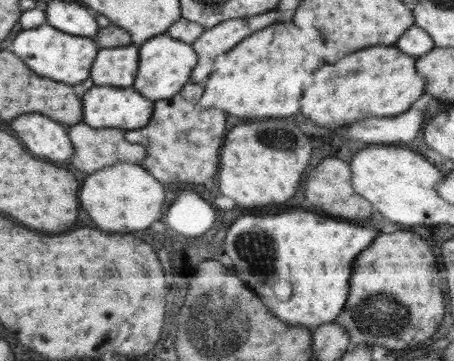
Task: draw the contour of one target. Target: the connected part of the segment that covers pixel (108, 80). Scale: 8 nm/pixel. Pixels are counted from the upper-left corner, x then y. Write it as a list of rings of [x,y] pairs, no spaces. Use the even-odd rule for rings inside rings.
[[[132,44],[102,49],[93,65],[94,86],[129,88],[137,76],[139,46]]]

